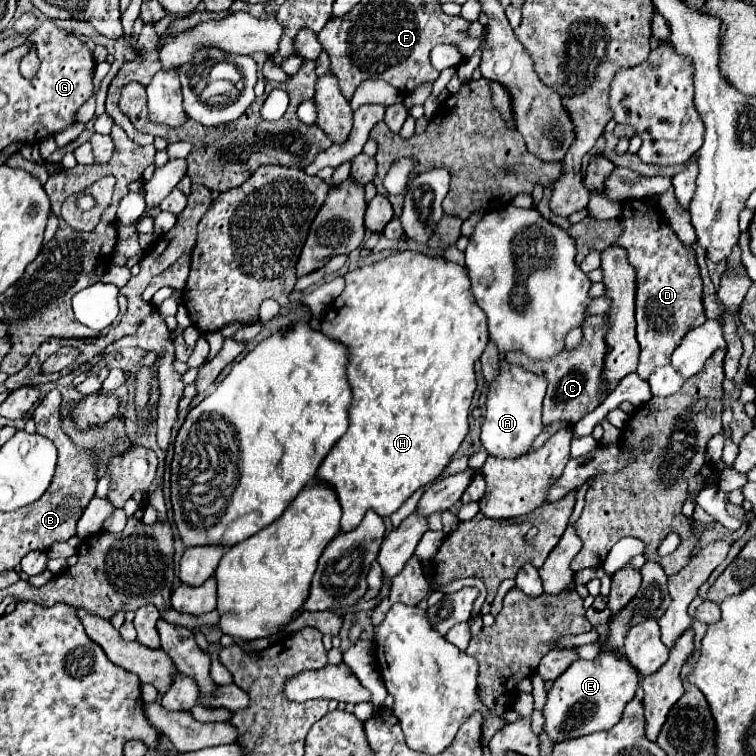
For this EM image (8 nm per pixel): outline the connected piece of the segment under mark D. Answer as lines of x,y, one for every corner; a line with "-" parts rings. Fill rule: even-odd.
633,199
623,203
623,233
615,241
629,253
631,265
637,269
637,341
641,345
641,361
637,375
649,379
657,367
671,363
671,353
683,341
689,329
705,323
703,281
693,247
685,247
681,239
663,221
657,203
649,199

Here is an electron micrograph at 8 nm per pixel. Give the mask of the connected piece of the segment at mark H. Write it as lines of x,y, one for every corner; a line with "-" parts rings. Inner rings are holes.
399,251
387,259
381,259
373,265
365,265
359,269
353,269
345,275
345,289
343,293
335,299
335,303
331,305
331,309
325,313
323,321
321,321
321,329
325,335
339,339
341,343
351,347
351,359
349,359
349,367
347,367
347,375
349,375
349,383
353,387
353,403
349,407
349,429
347,433
333,445
333,449
329,451
329,455
323,459
317,477
321,481
327,481
339,495
339,503
343,507
343,517
341,517
341,531
349,531
355,529
365,511
367,509
375,509
381,517
391,515
393,511
397,511
401,507
401,503
419,487
423,487
425,483
433,481
443,467
449,463
449,459
453,457
453,453
459,449
461,441
465,439
467,431
469,431
469,407
471,407
471,399
475,395
477,389
477,381
475,381
475,361
481,359
487,343
489,343
489,333
487,333
487,317
485,313
475,305
471,293
469,293
469,277
463,265
459,263
449,263
445,257
431,257
431,255
423,255
417,251

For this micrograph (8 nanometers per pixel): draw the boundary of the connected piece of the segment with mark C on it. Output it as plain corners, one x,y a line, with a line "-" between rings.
591,315
585,325
583,325
583,343
575,351
563,351
555,359
547,363
535,363
529,357
523,357
523,353
509,353
505,359
509,363
519,363
523,369
543,375
547,381
547,395
543,401
543,423
565,423
565,425
575,425
579,419
599,407
607,391
603,389
603,365
607,357
607,329
609,329
609,317
607,315

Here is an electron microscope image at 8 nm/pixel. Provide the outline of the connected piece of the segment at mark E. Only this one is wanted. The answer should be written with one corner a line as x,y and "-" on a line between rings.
601,651
595,659
577,659
569,669
555,679
551,691
547,693
547,703
543,707
545,731
553,741
565,741
595,731
611,729
625,709
625,705
635,697
639,687
639,673
631,669
631,663
619,651

